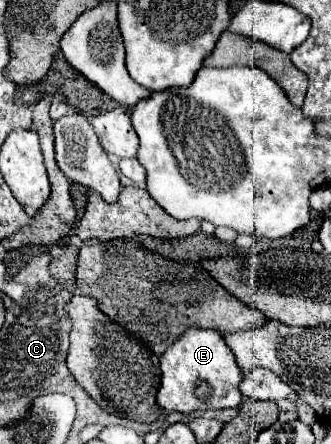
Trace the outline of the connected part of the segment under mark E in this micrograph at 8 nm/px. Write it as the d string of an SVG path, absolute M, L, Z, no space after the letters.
M186 329L162 355L160 355L160 389L156 395L158 407L164 411L178 411L178 413L192 413L192 411L206 411L206 409L228 409L238 407L242 399L242 391L238 389L242 381L242 371L234 361L230 347L224 343L224 337L212 329Z

